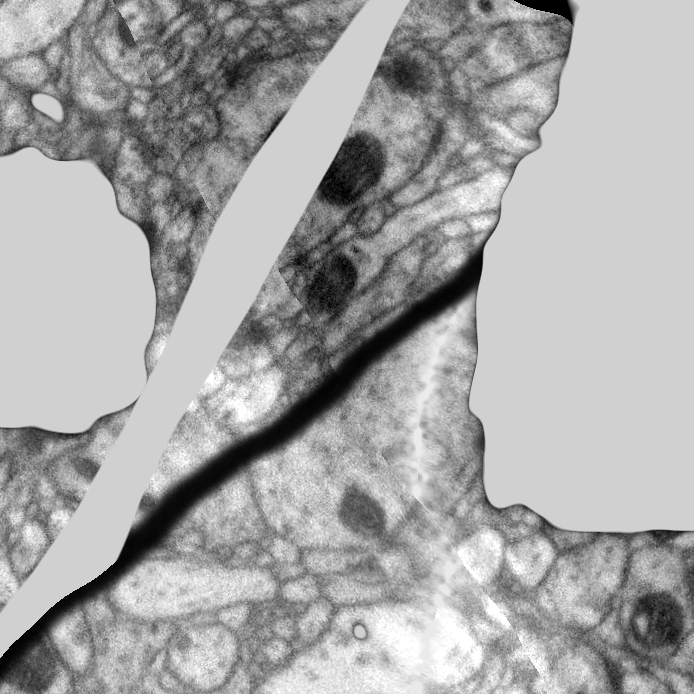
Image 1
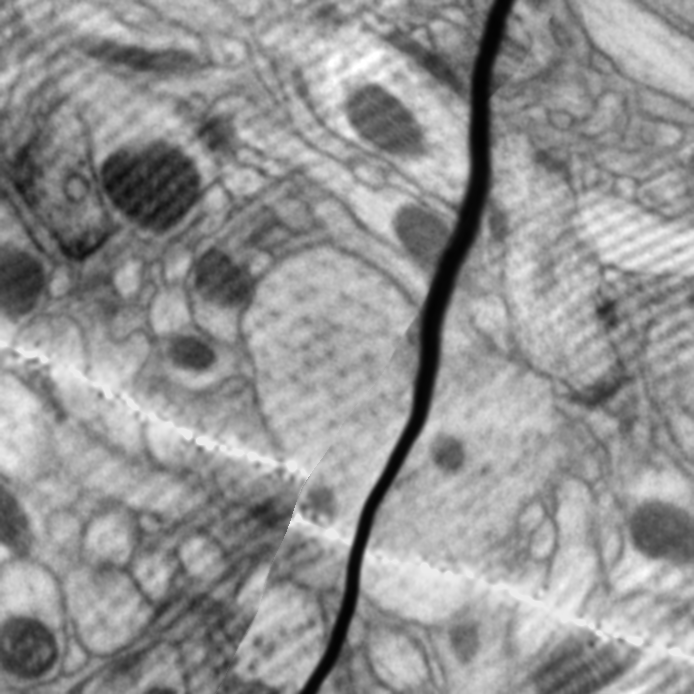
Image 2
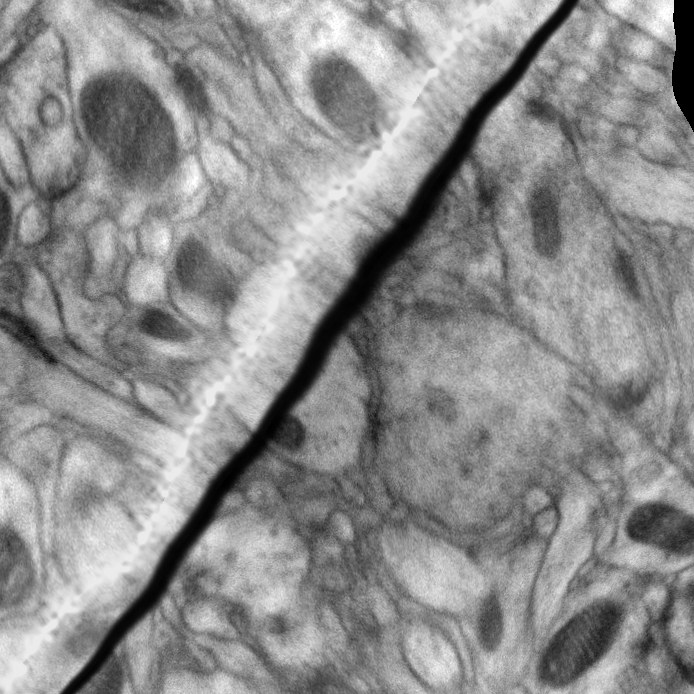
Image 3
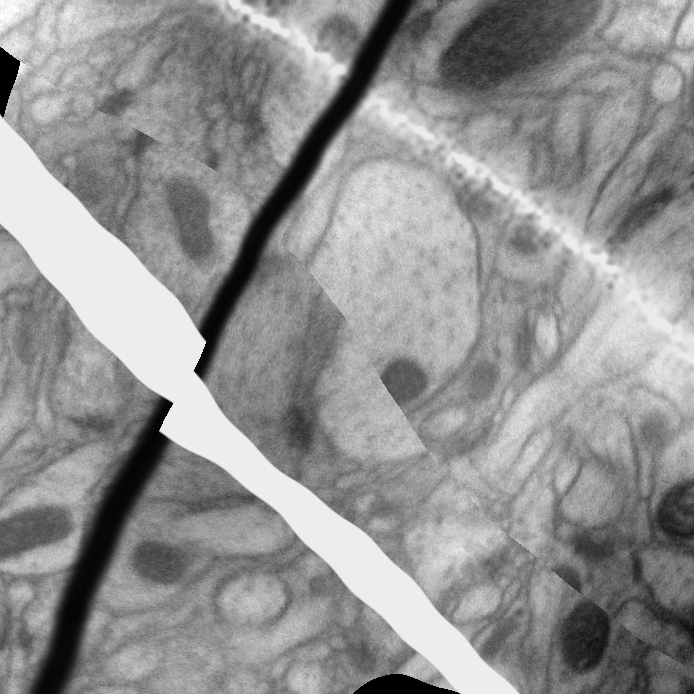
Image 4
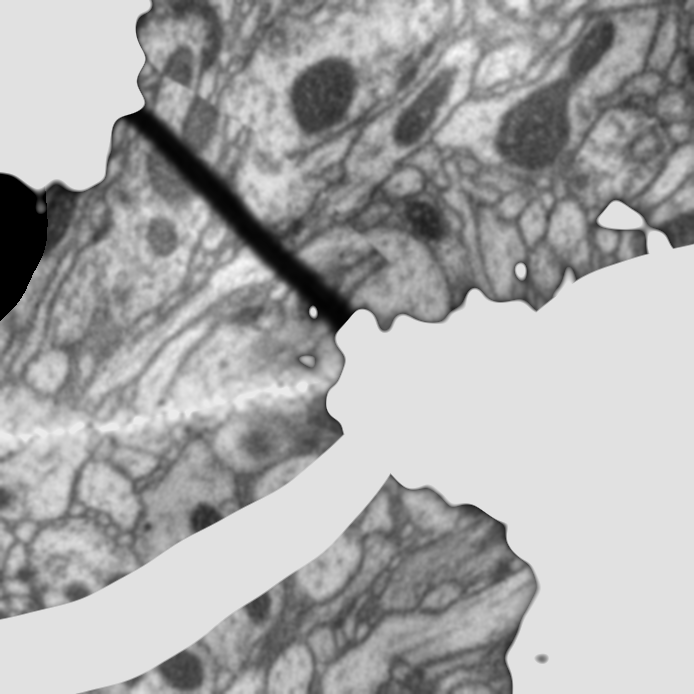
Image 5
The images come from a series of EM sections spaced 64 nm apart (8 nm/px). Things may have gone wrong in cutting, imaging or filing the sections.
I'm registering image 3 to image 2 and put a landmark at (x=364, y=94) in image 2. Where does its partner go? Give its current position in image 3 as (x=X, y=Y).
(x=334, y=72)

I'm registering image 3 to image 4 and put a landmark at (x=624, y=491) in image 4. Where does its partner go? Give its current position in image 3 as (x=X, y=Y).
(x=70, y=543)

